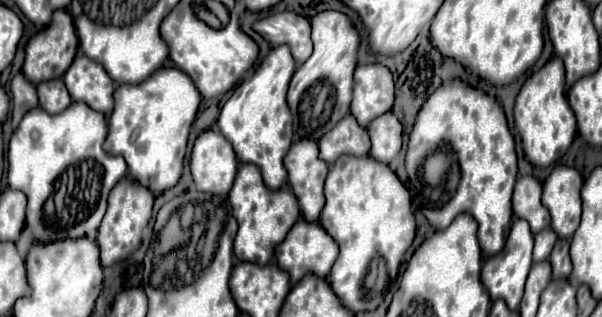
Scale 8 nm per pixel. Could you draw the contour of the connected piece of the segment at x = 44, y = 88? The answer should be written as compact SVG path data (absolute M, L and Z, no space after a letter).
M62 80L40 82L38 84L38 96L40 96L40 106L48 114L58 114L72 104L72 98L70 98Z

